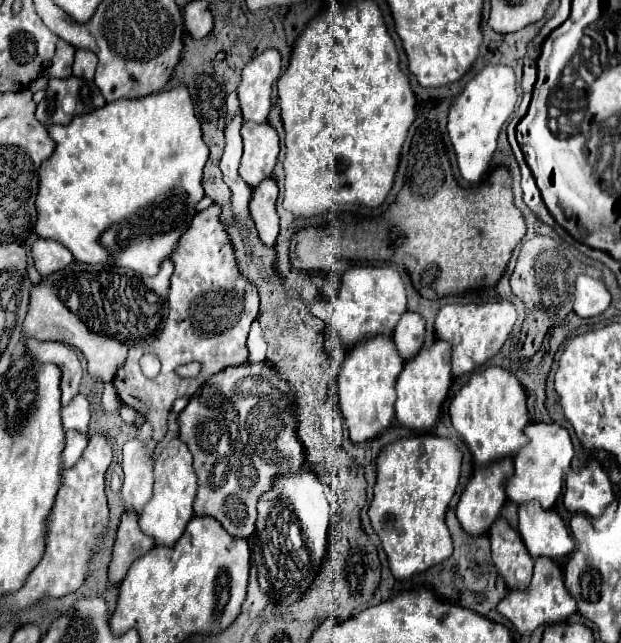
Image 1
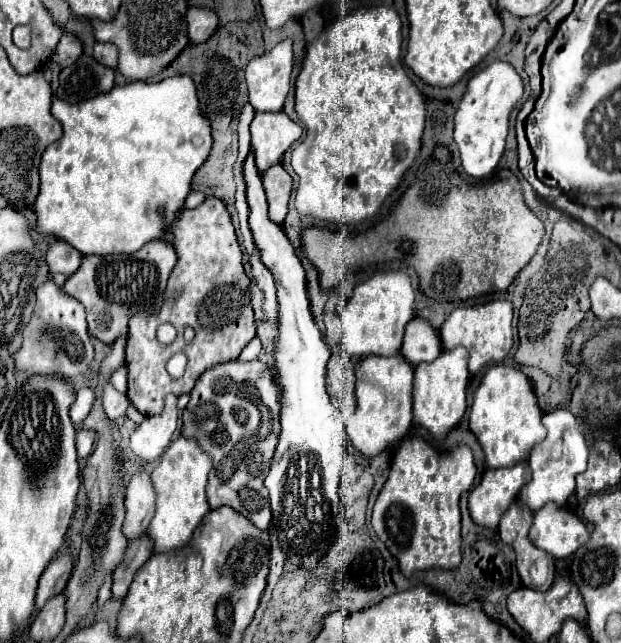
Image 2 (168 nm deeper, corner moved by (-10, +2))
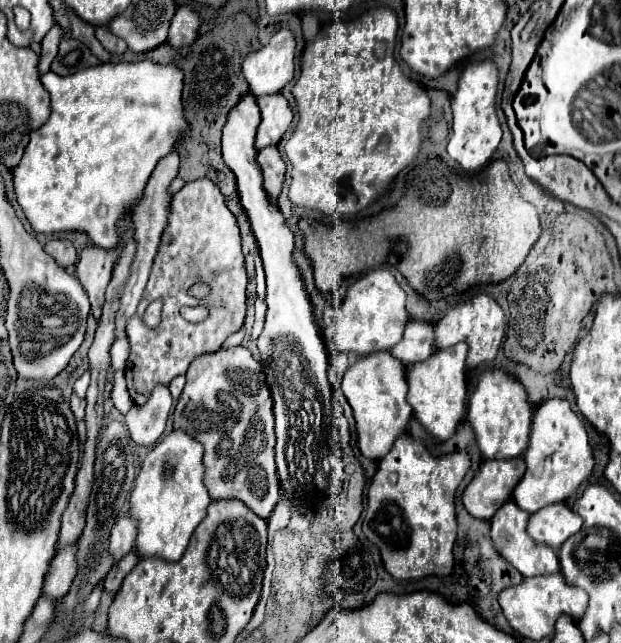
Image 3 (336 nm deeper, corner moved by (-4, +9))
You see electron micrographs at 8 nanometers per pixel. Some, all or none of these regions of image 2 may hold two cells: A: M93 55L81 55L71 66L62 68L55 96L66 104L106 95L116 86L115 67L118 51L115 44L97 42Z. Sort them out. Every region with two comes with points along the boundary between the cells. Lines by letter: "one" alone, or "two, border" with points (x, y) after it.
A: two, border (91, 57), (102, 63), (113, 69)

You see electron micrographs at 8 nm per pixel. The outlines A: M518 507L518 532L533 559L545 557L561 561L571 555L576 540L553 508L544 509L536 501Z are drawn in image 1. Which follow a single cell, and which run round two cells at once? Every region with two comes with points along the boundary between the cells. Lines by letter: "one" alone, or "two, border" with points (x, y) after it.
A: one

